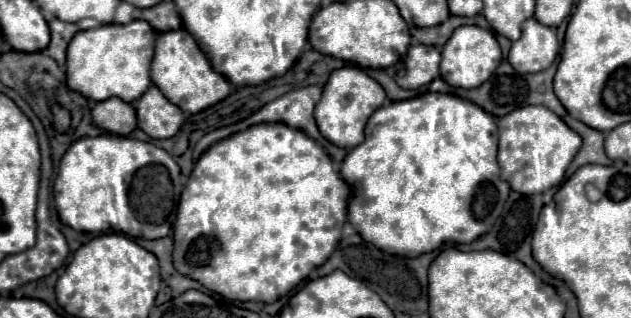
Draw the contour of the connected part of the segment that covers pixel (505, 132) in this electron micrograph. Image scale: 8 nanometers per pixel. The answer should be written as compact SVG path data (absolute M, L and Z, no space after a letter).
M519 107L499 119L501 179L505 179L511 185L511 189L521 195L545 193L551 187L559 187L579 147L581 137L573 129L569 129L561 119L557 119L557 115L553 115L553 111L549 111L547 107Z

